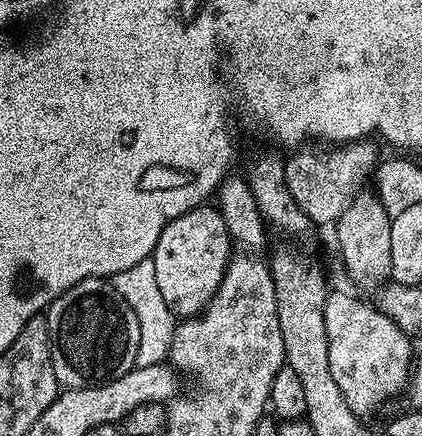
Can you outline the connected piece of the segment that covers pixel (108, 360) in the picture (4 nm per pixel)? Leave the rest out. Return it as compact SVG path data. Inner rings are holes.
M87 278L74 288L62 292L58 300L48 305L46 311L50 344L52 345L52 367L57 383L69 390L81 390L87 386L102 386L118 376L126 376L136 366L138 356L138 319L130 312L130 304L118 296L111 281L102 278Z

